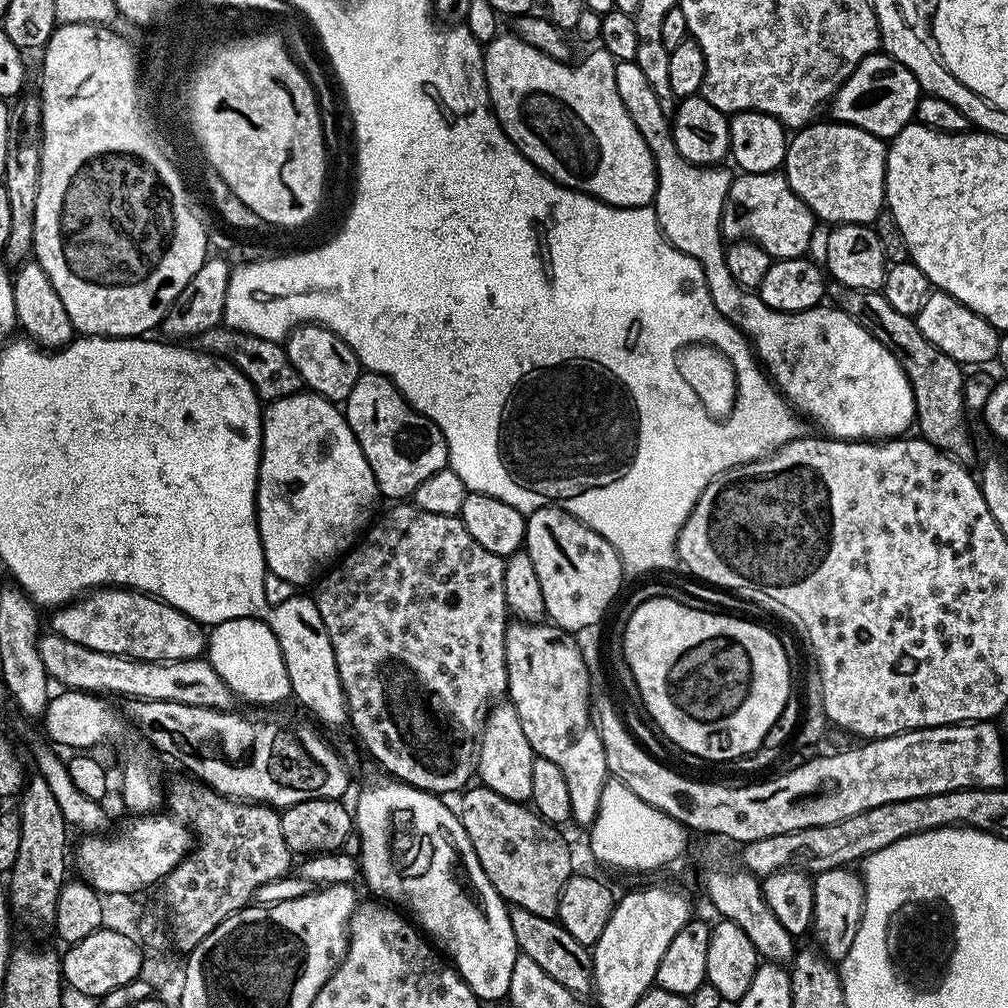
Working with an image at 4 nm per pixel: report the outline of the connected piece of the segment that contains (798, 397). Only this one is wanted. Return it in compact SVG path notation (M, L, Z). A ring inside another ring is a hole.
M817 306L810 310L802 310L798 314L800 320L800 336L756 336L751 337L750 343L752 351L759 363L762 365L767 377L776 385L781 396L792 405L793 409L801 417L813 420L821 433L827 434L829 437L837 440L862 440L865 442L880 442L885 438L900 438L905 435L904 432L909 427L913 427L916 419L916 403L914 402L914 394L910 382L906 378L906 374L902 370L900 363L894 358L894 354L890 354L890 350L886 350L886 346L882 346L882 342L878 342L878 338L874 338L874 334L870 334L858 322L854 322L854 318L850 318L850 314L846 314L841 308L835 306Z

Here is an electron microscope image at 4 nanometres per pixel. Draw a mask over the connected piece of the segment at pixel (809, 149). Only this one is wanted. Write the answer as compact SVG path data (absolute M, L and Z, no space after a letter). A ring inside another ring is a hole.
M813 122L799 129L799 131L789 139L788 149L784 155L784 162L782 165L784 176L790 182L790 186L794 190L794 194L798 194L798 198L802 198L802 202L806 202L808 209L811 212L816 213L817 221L824 222L824 220L829 220L829 225L832 226L838 224L871 225L876 216L886 208L886 201L884 198L884 175L886 174L886 158L888 157L888 150L885 141L881 140L879 136L870 134L866 130L862 130L853 124L841 124L839 122L827 123L828 124L819 124L819 122Z

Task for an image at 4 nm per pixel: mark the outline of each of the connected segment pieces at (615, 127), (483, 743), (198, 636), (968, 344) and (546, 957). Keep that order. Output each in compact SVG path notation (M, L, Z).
M515 34L495 35L484 48L484 77L488 97L492 100L492 111L514 146L518 146L524 157L552 180L615 208L649 207L656 196L655 158L627 114L622 98L616 94L617 61L602 46L593 48L596 49L585 58L584 64L571 68L571 63L534 50L534 46Z
M511 702L497 703L489 711L478 737L475 771L478 773L478 780L480 776L479 783L485 788L494 790L494 794L502 794L502 798L521 802L531 801L530 774L535 761L536 756L522 730L518 710Z
M105 586L97 588L53 611L51 631L66 638L66 642L78 642L90 650L102 650L102 654L129 656L135 660L199 660L206 652L206 632L197 620L191 620L182 610L170 606L157 596L138 592L131 588Z
M933 290L926 298L926 304L922 306L920 313L915 316L918 330L926 334L942 354L950 354L961 366L968 364L980 364L976 366L988 366L998 357L1001 333L986 318L982 318L974 310L970 310L962 302L958 302L948 292Z
M512 906L508 909L508 917L517 949L523 955L532 958L546 974L556 982L561 982L572 993L586 996L586 993L589 995L593 991L592 956L587 945L575 941L555 919L538 918L538 914L530 914L530 910Z

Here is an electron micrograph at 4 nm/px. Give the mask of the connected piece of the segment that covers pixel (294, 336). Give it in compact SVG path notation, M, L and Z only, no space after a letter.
M302 324L293 328L286 341L288 361L298 370L301 385L318 396L324 396L333 402L347 400L350 390L354 390L354 382L358 382L361 374L360 359L338 338L321 324Z

